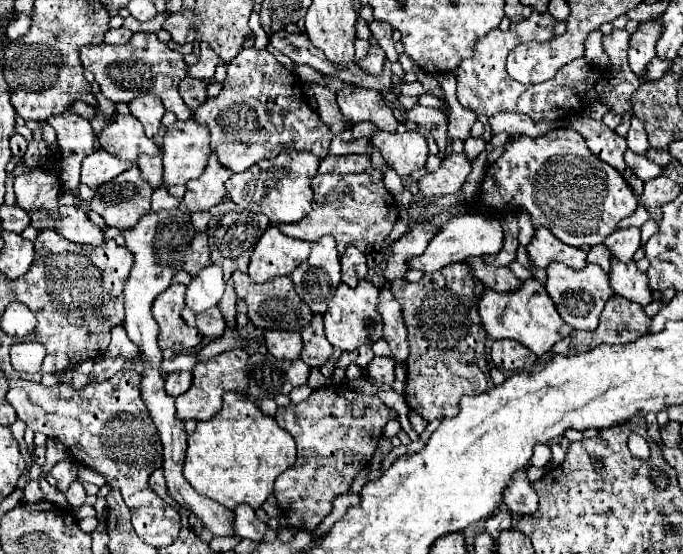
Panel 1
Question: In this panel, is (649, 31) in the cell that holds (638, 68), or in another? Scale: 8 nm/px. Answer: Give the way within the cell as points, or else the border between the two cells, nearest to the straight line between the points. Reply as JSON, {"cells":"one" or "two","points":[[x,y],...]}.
{"cells":"one","points":[[640,62]]}

